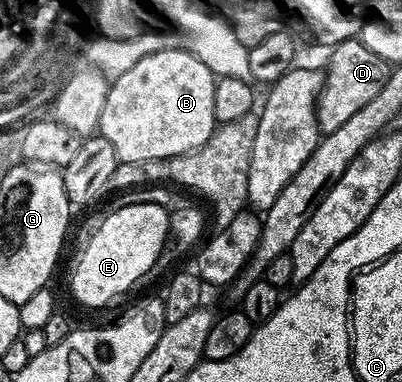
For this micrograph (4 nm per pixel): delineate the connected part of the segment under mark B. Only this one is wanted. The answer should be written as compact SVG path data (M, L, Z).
M164 54L158 58L139 64L117 87L108 91L105 107L101 113L100 133L119 152L122 163L140 164L143 162L167 162L199 152L207 140L216 132L215 92L218 83L195 60L181 54Z

